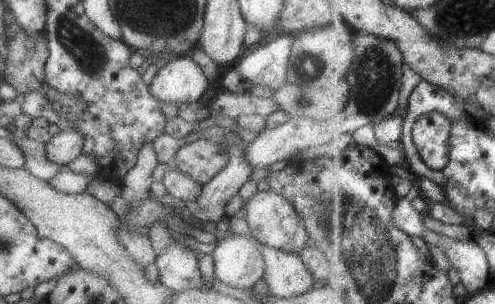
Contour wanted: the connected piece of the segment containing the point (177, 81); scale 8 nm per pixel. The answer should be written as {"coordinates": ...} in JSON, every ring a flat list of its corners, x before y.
{"coordinates":[[189,54,166,61,148,85,152,97,176,105,198,100,207,87,202,69]]}

